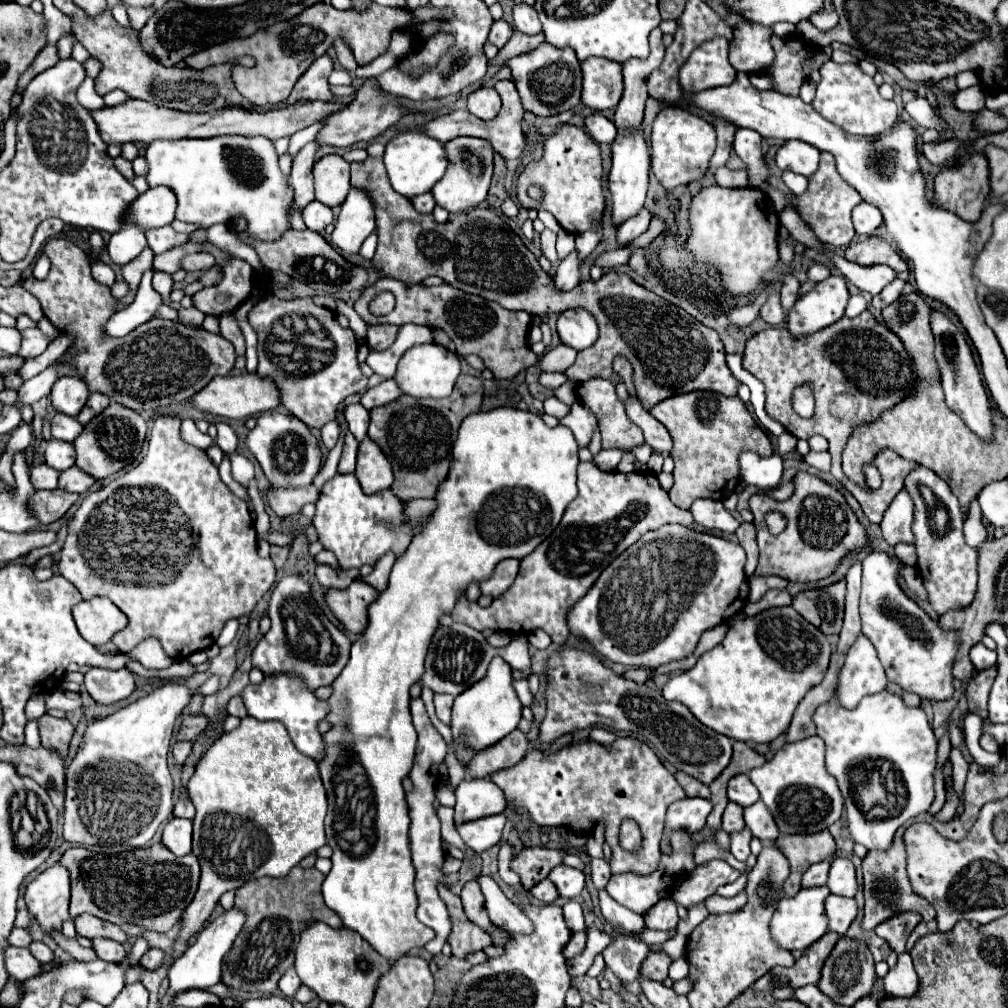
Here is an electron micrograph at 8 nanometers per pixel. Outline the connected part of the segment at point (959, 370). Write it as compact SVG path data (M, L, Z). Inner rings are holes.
M932 310L930 312L930 328L936 340L936 362L942 372L942 386L944 386L944 396L948 408L958 414L972 432L976 432L980 438L990 440L992 434L992 416L990 416L990 400L982 384L980 370L972 358L972 350L968 346L966 336L958 330L956 324L950 322L950 318L940 312Z

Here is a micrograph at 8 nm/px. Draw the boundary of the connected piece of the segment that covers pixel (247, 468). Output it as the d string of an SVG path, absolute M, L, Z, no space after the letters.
M238 452L226 454L226 456L232 462L232 474L234 474L234 478L246 486L246 482L254 478L254 468L252 468L250 460L246 460L244 456L240 456Z

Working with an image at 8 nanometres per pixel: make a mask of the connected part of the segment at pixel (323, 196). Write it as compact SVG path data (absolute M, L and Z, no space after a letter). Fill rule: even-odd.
M324 156L314 164L316 200L334 208L346 200L350 190L350 164L342 156Z

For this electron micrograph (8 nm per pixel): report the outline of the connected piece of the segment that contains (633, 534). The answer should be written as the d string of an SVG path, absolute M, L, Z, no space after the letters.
M580 462L576 500L570 502L562 522L548 540L520 562L520 574L514 584L494 598L488 608L482 608L478 602L470 602L466 594L460 594L450 618L478 628L480 632L500 630L514 634L542 628L552 642L562 646L570 632L566 622L568 612L616 556L638 542L648 530L658 530L664 524L690 526L692 522L690 512L672 504L668 492L660 488L654 474L602 472L594 462Z

